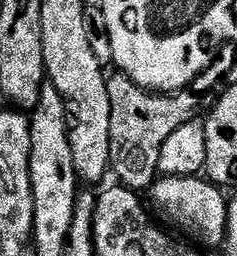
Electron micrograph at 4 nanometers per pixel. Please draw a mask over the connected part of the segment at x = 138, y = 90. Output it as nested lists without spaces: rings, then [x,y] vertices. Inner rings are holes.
[[[123,73],[107,80],[110,99],[110,171],[128,190],[144,193],[158,178],[162,145],[170,133],[182,129],[200,112],[200,99],[195,90],[185,89],[175,93],[145,91]]]

